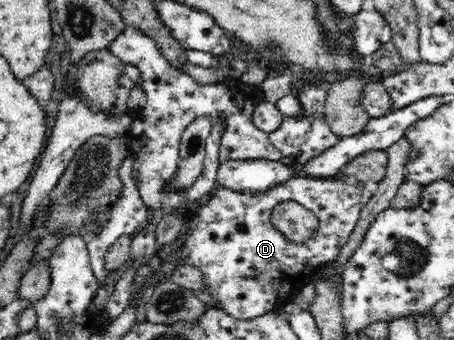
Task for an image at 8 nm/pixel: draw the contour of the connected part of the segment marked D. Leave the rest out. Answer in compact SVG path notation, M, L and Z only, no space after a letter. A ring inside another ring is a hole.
M294 176L286 179L286 182L279 183L278 186L270 187L267 191L263 192L237 191L224 187L216 189L216 194L210 198L210 202L208 202L206 206L200 204L200 208L188 218L190 236L188 236L186 242L182 244L182 258L184 258L184 262L186 262L188 266L197 269L203 277L203 283L200 284L200 288L191 292L198 298L198 301L201 301L203 305L206 306L206 308L213 307L214 309L219 309L222 313L234 318L235 321L250 321L254 318L269 314L271 311L274 312L276 308L281 308L283 305L286 305L286 303L291 302L300 290L300 287L305 286L307 281L312 280L312 278L318 274L322 266L326 266L326 264L333 263L337 260L338 256L341 254L342 246L346 245L350 234L353 234L354 226L357 225L361 210L369 204L369 201L372 200L372 196L373 187L370 185L353 183L342 177L323 179L322 177ZM286 201L296 201L298 204L311 210L318 217L319 223L315 229L315 234L312 235L310 239L304 240L303 243L294 243L292 240L286 239L282 231L274 226L272 219L273 210L277 205Z

